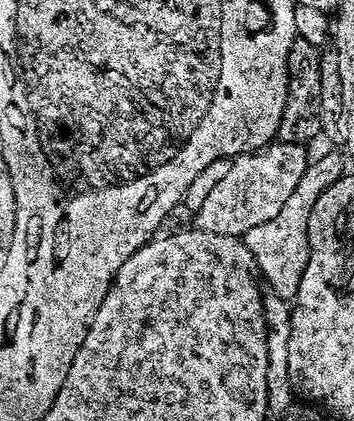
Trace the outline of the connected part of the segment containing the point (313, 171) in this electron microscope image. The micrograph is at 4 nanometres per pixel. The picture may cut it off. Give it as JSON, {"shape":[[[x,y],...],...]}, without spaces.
{"shape":[[[310,164],[303,179],[299,179],[299,187],[295,187],[291,199],[287,199],[283,211],[279,211],[275,219],[247,231],[243,238],[257,263],[260,276],[266,282],[269,280],[273,284],[272,292],[288,303],[296,298],[305,268],[309,265],[309,216],[319,195],[323,195],[323,191],[327,191],[327,187],[331,187],[338,176],[338,170]]]}

